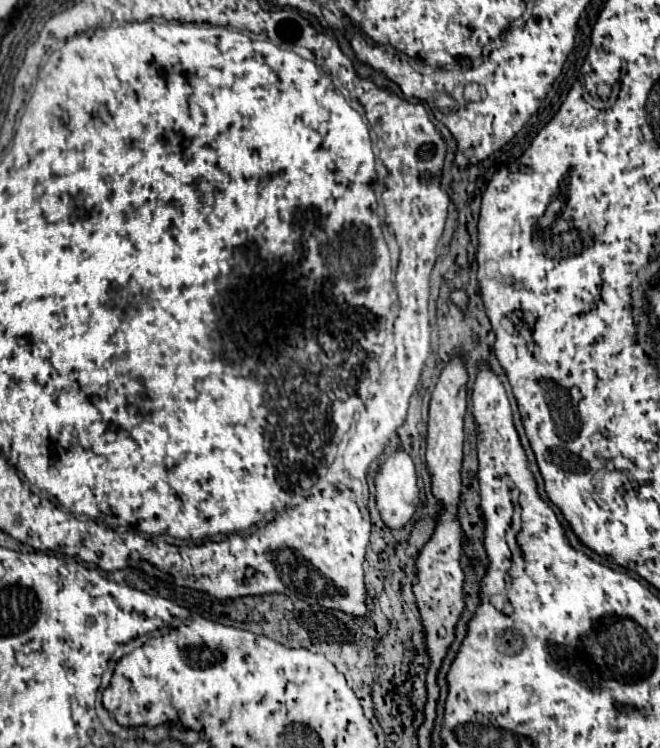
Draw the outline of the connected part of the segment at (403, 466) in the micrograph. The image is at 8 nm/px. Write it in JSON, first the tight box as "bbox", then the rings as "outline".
{"bbox":[376,451,420,529],"outline":[[[396,451],[380,469],[378,477],[376,477],[376,505],[378,505],[378,511],[382,515],[382,521],[388,529],[404,529],[414,513],[416,513],[416,507],[420,503],[418,499],[418,477],[416,477],[416,471],[414,471],[414,463],[410,459],[410,455],[406,451]]]}

